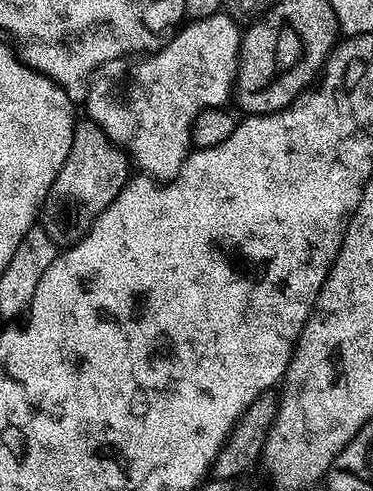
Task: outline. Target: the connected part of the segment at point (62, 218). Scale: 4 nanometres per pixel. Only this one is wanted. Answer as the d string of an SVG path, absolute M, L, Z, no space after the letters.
M88 118L78 119L73 125L71 150L67 150L67 162L63 170L55 174L51 190L41 207L39 226L59 246L78 244L91 230L91 226L111 206L111 202L125 189L131 179L131 161L123 149L99 126Z

